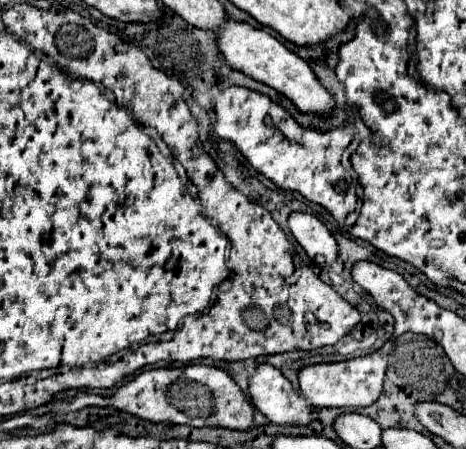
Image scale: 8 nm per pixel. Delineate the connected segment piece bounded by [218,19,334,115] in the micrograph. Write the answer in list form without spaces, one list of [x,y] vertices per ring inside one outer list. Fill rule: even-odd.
[[[228,19],[224,27],[218,31],[218,47],[224,55],[226,63],[242,73],[248,73],[256,81],[264,81],[272,89],[286,95],[300,113],[316,113],[316,115],[330,115],[334,109],[332,95],[324,89],[324,85],[318,81],[316,73],[310,69],[310,65],[300,59],[296,53],[286,49],[276,37],[262,29],[254,29],[248,23],[238,23]]]

